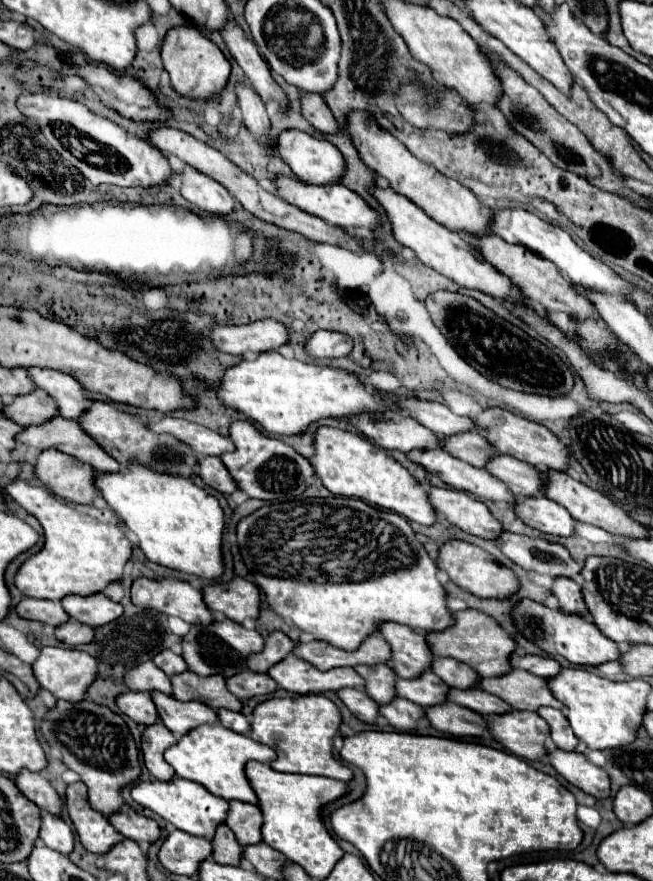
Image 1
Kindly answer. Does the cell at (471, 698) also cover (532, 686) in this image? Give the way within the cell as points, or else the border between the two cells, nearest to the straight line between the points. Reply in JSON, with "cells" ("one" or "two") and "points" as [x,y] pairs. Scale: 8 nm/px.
{"cells":"two","points":[[478,686],[478,688],[484,689],[487,693],[492,693],[506,701],[513,707],[513,710]]}

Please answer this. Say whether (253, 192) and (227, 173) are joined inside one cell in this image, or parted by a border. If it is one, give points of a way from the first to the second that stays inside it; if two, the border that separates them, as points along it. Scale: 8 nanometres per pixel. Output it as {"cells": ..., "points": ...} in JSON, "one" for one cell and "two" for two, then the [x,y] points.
{"cells":"one","points":[[240,183]]}

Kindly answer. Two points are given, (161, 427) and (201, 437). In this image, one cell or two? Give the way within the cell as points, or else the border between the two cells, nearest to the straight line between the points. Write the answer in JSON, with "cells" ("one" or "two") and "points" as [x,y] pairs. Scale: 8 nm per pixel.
{"cells":"one","points":[[184,434]]}

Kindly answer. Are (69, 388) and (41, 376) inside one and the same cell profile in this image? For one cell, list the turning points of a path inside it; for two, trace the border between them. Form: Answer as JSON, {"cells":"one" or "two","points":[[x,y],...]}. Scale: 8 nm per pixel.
{"cells":"one","points":[[55,382]]}

